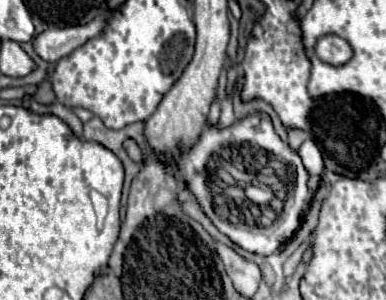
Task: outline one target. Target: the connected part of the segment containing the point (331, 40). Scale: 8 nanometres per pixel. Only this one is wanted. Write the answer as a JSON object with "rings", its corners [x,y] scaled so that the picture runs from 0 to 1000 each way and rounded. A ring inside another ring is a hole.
{"rings":[[[845,120],[819,140],[819,187],[850,213],[886,220],[912,193],[912,160],[881,120]]]}

